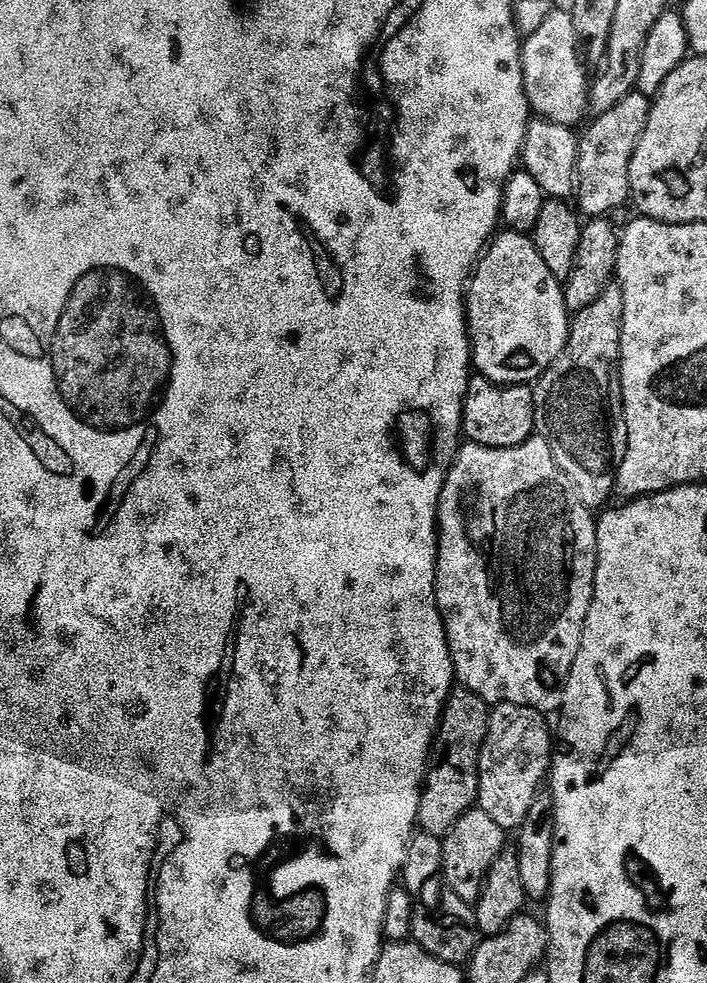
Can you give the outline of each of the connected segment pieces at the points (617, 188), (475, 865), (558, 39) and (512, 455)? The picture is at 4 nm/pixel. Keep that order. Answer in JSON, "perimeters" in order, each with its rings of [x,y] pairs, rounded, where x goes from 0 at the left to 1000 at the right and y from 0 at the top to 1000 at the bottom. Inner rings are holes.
{"perimeters":[[[[895,92],[867,111],[842,119],[826,138],[823,134],[819,139],[820,160],[815,166],[812,203],[820,207],[819,215],[827,221],[860,220],[876,208],[890,207],[888,166],[894,163],[894,155],[911,134],[921,111],[918,99]]],[[[678,820],[653,828],[653,832],[648,832],[648,836],[642,836],[642,840],[627,850],[622,878],[625,896],[653,919],[668,922],[679,915],[693,881],[716,861],[713,850],[716,843],[704,840],[704,836],[699,836],[699,832],[693,832],[693,828],[683,826]]],[[[781,11],[772,20],[767,22],[767,26],[740,42],[736,50],[736,66],[741,76],[741,99],[747,101],[748,111],[762,121],[789,124],[795,128],[813,131],[816,129],[815,125],[826,117],[829,119],[833,117],[835,77],[826,74],[820,61],[823,63],[823,49],[815,38],[812,18],[808,11]]],[[[762,443],[728,452],[724,456],[697,456],[689,451],[658,451],[645,461],[645,469],[628,488],[622,514],[617,520],[620,556],[617,558],[617,615],[628,630],[634,646],[634,663],[639,666],[644,691],[666,707],[679,709],[689,717],[724,716],[758,721],[771,726],[788,725],[798,716],[798,695],[803,693],[843,591],[843,529],[839,522],[815,506],[815,497],[803,491],[786,473],[784,462]]]]}

